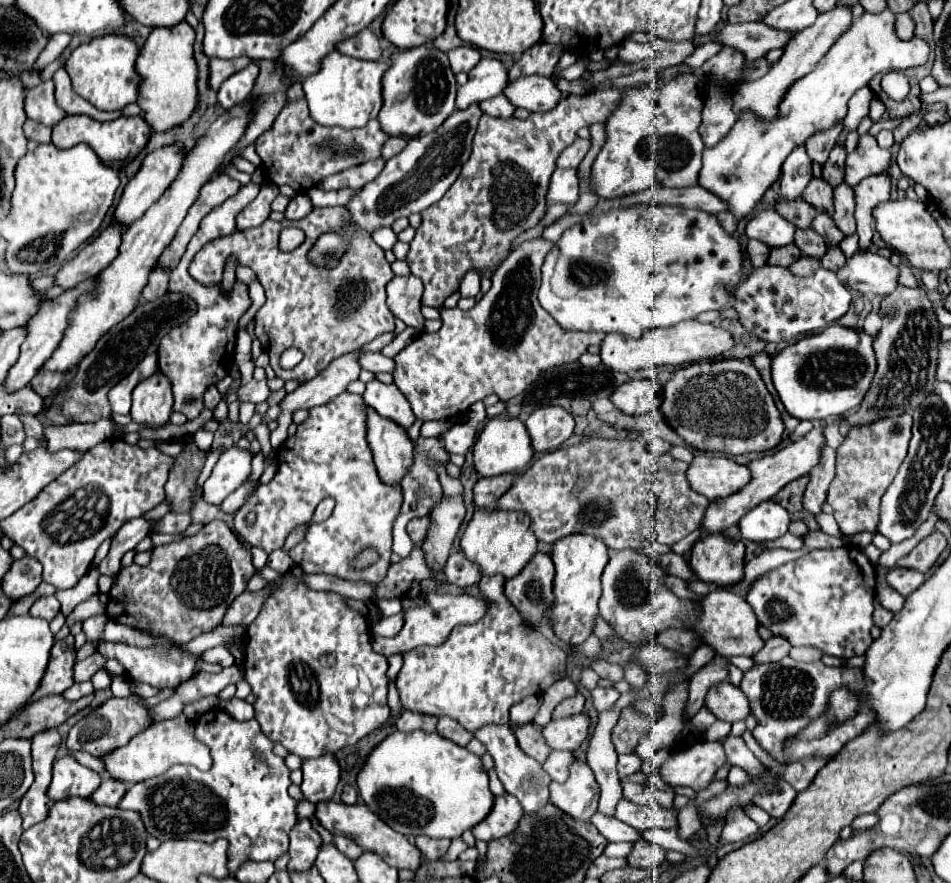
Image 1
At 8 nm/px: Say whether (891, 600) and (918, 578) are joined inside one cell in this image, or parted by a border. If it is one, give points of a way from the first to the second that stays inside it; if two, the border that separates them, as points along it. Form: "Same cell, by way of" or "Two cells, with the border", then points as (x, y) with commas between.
Two cells, with the border (889, 572), (887, 577), (885, 577), (885, 579), (888, 581), (889, 587), (895, 588), (902, 596), (906, 597)

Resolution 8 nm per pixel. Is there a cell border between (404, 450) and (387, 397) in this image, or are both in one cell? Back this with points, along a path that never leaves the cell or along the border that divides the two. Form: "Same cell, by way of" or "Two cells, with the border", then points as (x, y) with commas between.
Two cells, with the border (367, 407), (378, 412), (380, 416), (389, 418), (398, 423), (402, 428), (407, 429)

